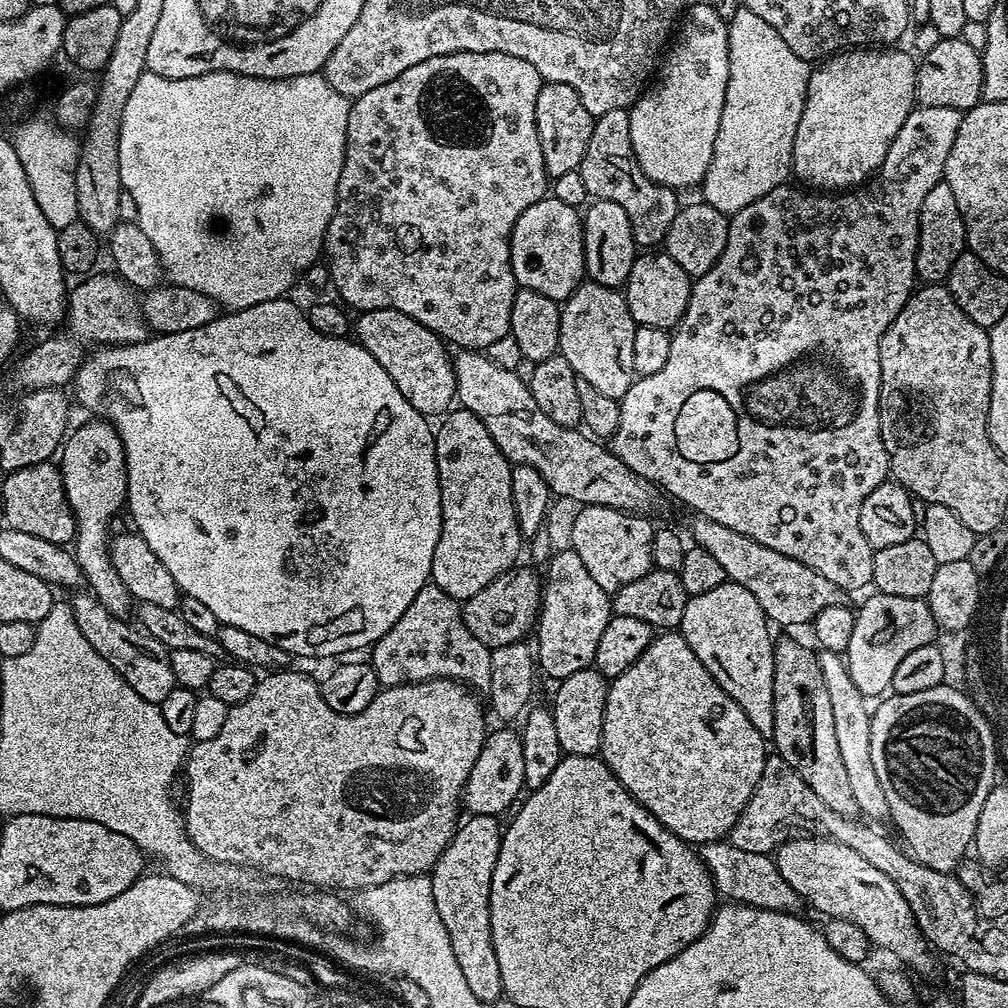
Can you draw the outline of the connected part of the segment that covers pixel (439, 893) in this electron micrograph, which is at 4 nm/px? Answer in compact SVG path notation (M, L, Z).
M469 815L467 819L457 827L451 842L432 867L430 875L434 886L434 906L438 906L438 914L450 934L450 946L454 949L454 958L466 978L466 986L474 993L474 998L480 1000L481 1005L488 1006L504 996L502 974L498 971L498 954L494 954L490 930L490 886L494 878L494 866L498 862L502 824L494 816Z

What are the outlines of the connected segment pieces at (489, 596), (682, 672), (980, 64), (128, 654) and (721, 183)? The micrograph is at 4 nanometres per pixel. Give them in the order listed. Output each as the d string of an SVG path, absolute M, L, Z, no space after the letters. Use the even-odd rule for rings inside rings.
M516 566L502 573L498 578L494 578L494 582L490 582L490 586L478 590L478 594L463 601L464 621L470 634L474 634L474 638L478 638L478 642L482 642L488 648L493 649L523 641L524 635L527 632L529 635L537 619L542 584L539 579L536 581L536 576L530 569L520 567Z
M668 630L657 635L652 643L641 652L637 660L622 675L615 677L609 683L598 755L608 765L608 769L616 775L618 782L622 782L624 789L641 806L650 814L654 814L654 818L658 818L658 822L662 822L662 826L666 826L666 830L670 830L689 846L708 844L712 840L724 840L727 837L734 822L738 822L746 802L750 802L750 794L754 794L754 786L758 786L758 778L762 778L766 759L764 744L766 744L765 736L758 730L754 730L754 722L750 722L750 718L746 718L742 706L738 706L738 702L734 702L734 698L730 698L730 694L726 694L726 690L722 690L722 686L718 686L718 682L714 682L714 678L706 670L706 666L702 666L702 662L698 662L694 650L690 650L690 646L684 641L684 637L680 635L679 631Z
M961 38L940 39L934 50L923 53L916 66L916 104L921 108L967 110L981 103L984 94L984 61L981 53Z
M80 590L73 596L76 597L71 597L70 600L72 613L86 642L90 642L90 646L94 646L94 650L98 650L98 654L102 654L102 658L114 666L117 674L130 686L134 686L137 694L146 698L146 702L160 704L162 698L166 698L166 694L177 687L169 648L162 646L162 642L153 640L135 623L127 624L127 619L114 615L91 591Z
M737 8L737 12L728 20L730 78L726 82L726 102L718 122L718 138L714 138L714 154L702 185L703 203L725 214L742 210L750 206L750 202L758 202L758 198L770 194L770 190L781 187L787 181L784 179L789 179L794 134L798 130L798 118L802 118L802 110L806 106L810 75L809 61L798 58L798 54L794 54L794 50L782 42L774 26L762 22L762 18L748 8Z

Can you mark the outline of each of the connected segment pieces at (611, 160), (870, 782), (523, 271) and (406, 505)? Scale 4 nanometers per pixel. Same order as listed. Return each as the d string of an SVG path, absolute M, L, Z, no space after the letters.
M629 109L609 110L606 114L595 117L590 134L590 146L586 146L586 154L582 158L578 171L582 174L582 182L586 182L589 197L618 202L622 210L630 218L632 233L637 245L644 250L652 250L663 245L666 234L674 222L678 211L677 193L671 188L656 184L638 166L632 154L630 142Z
M821 649L818 664L832 705L836 743L839 747L842 762L844 762L849 787L854 796L859 813L868 820L876 820L888 816L889 807L878 776L874 773L874 764L870 759L870 726L872 725L871 711L867 708L866 698L858 690L849 676L847 661L841 653Z
M545 198L534 202L518 218L510 238L510 262L514 270L514 278L520 288L529 288L538 294L546 294L546 298L563 302L585 279L584 271L584 221L581 213L575 208L566 206L566 202L558 202Z
M281 298L270 302L258 302L258 306L249 308L238 308L225 311L217 315L214 322L206 326L198 326L198 330L182 330L181 332L165 332L153 335L147 340L139 340L136 344L114 344L111 346L100 346L91 354L85 355L80 363L80 368L76 371L74 385L76 384L76 396L80 399L80 404L84 408L92 411L91 415L96 418L103 418L109 424L113 424L116 433L119 434L124 447L124 457L126 458L126 482L128 483L128 499L126 501L126 512L132 515L135 531L158 554L162 561L162 566L170 570L170 575L174 578L176 585L180 587L181 593L190 598L198 598L198 602L203 602L206 607L218 618L221 624L238 626L238 630L247 630L250 634L255 634L258 638L266 638L266 642L274 642L282 646L293 657L296 656L340 656L343 652L356 654L359 648L367 649L375 644L386 630L406 614L406 606L414 602L418 590L422 590L424 584L429 583L432 575L432 563L434 562L434 550L440 541L440 527L442 526L442 502L440 501L440 475L436 469L436 438L434 428L429 417L422 415L406 398L402 398L402 390L394 386L394 378L378 366L374 354L370 354L359 342L352 338L326 338L310 326L305 309L299 308L292 301L292 298Z

